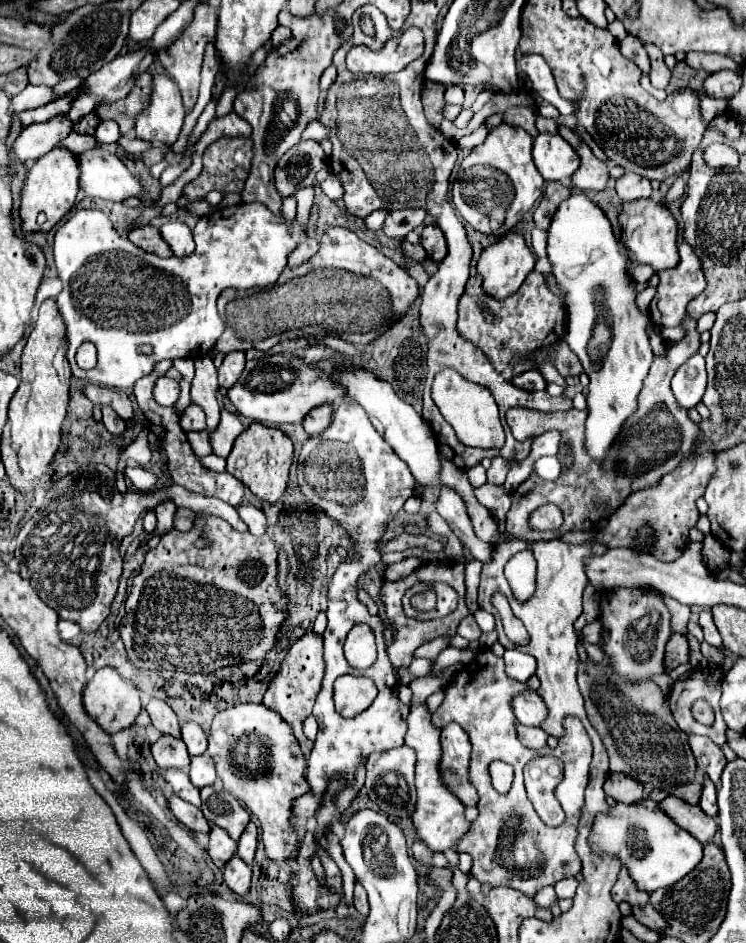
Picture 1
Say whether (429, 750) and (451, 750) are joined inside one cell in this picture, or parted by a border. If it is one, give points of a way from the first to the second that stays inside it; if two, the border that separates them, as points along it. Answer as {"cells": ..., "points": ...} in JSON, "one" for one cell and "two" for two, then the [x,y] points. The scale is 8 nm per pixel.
{"cells":"two","points":[[441,728],[441,759],[439,762],[441,780],[465,804],[465,808]]}

